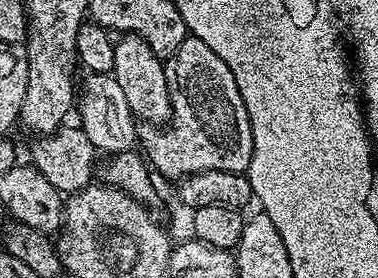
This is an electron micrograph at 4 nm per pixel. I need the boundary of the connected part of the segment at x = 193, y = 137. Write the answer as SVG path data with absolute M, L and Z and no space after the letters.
M189 34L182 42L182 46L178 46L175 54L167 57L164 69L170 90L172 119L170 126L146 123L139 125L138 144L141 149L144 147L142 152L147 163L157 173L160 171L174 182L208 170L247 173L252 157L252 123L246 114L238 82L234 82L234 74L230 74L230 66L226 66L226 62L222 62L222 58L218 58L218 54L214 54L214 50L206 46L206 42Z

